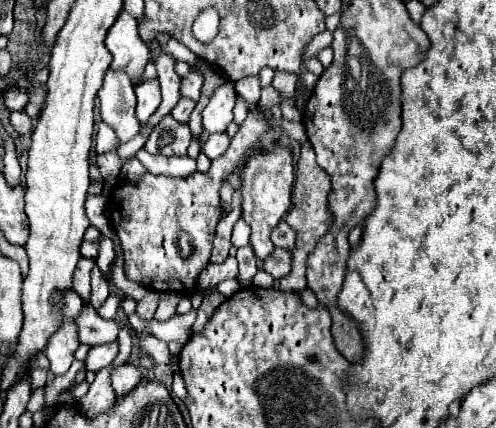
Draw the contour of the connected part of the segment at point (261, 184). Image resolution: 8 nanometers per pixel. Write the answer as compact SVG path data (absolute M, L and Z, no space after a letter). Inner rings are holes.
M276 144L276 148L272 150L264 150L262 154L254 154L246 162L240 178L242 178L242 218L252 228L250 244L254 248L254 254L260 262L264 262L274 252L270 232L278 224L278 220L290 210L292 186L294 186L292 154L280 144Z

